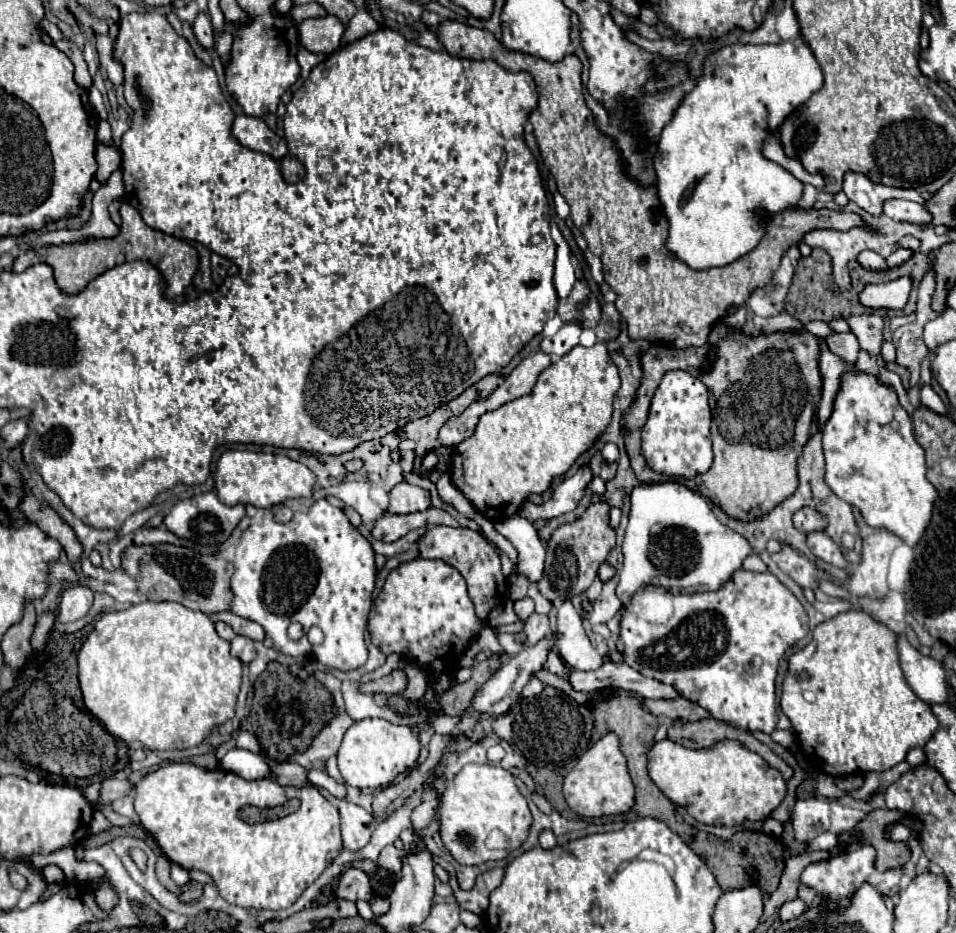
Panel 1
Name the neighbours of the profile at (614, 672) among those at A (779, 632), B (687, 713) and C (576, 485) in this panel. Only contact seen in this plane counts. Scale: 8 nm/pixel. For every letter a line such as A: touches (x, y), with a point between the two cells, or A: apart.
A: touches (652, 677)
B: touches (659, 698)
C: apart

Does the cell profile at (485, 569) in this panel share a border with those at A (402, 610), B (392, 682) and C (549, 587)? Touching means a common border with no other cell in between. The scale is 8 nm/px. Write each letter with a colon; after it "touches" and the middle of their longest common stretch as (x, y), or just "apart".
A: touches (463, 579)
B: apart
C: apart

